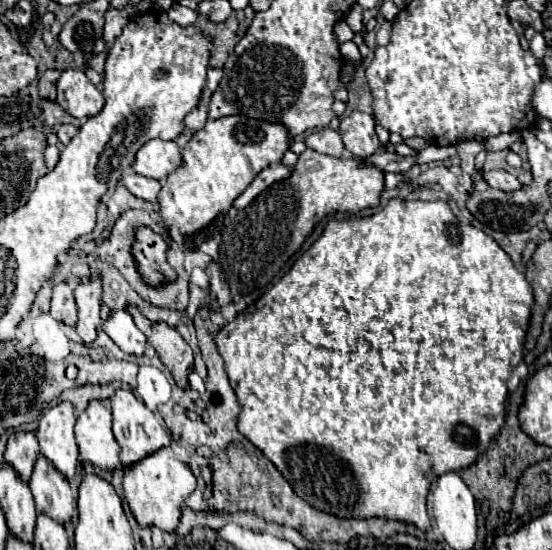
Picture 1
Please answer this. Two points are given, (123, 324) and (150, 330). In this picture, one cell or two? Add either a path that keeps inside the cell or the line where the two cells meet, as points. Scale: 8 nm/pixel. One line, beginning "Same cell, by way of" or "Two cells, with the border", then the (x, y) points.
Two cells, with the border (128, 310), (135, 325), (147, 338), (148, 346)

